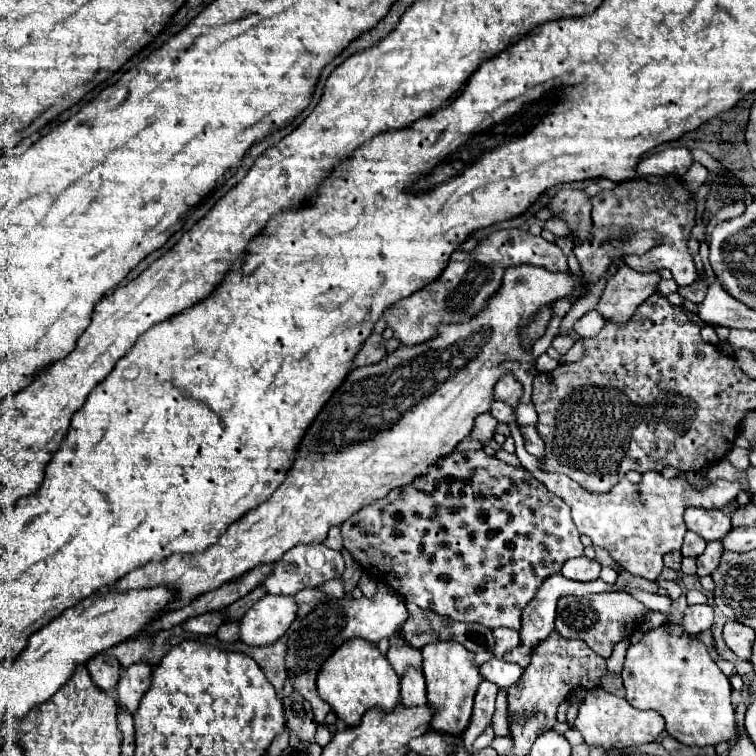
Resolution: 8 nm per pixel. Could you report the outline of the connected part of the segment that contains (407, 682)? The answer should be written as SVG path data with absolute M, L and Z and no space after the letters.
M411 668L407 676L401 676L401 702L405 706L421 706L427 702L425 678L421 670Z

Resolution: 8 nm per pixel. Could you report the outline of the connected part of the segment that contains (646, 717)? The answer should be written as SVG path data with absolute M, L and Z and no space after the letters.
M603 688L587 690L585 702L579 706L579 714L573 726L583 734L587 746L603 748L627 748L655 742L665 730L665 720L653 710L637 710L625 698L615 696Z

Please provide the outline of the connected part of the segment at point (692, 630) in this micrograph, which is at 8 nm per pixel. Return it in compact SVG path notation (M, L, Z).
M697 604L697 606L687 606L685 618L683 618L683 628L687 634L697 636L703 630L709 630L713 626L713 608L709 604Z

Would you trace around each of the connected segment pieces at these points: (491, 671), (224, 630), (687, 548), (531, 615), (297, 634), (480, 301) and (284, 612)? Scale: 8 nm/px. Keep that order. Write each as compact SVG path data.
M491 658L487 660L487 664L481 666L481 674L485 680L489 682L495 682L499 688L509 688L513 686L521 674L523 674L523 668L519 664L513 664L513 662L507 662L503 658Z
M237 620L225 622L225 624L217 630L217 638L223 640L223 642L235 642L235 640L239 640L239 622L237 622Z
M687 532L683 548L681 548L683 556L701 556L703 550L705 550L705 540L695 532Z
M561 574L549 576L547 580L543 580L543 584L539 586L539 592L535 594L535 600L531 600L531 604L527 604L527 608L523 608L523 620L521 620L521 644L527 648L535 648L545 636L549 636L555 630L555 619L557 616L557 600L563 594L575 594L575 596L583 596L583 594L601 594L601 592L613 592L613 590L625 590L635 598L643 598L643 590L627 590L627 588L617 588L615 584L605 584L601 578L595 582L573 582L567 580Z
M379 586L379 592L373 598L361 596L351 598L343 596L343 600L335 600L337 604L319 604L311 614L297 620L293 630L289 630L289 650L287 650L287 670L293 678L293 688L299 690L311 704L315 720L319 724L325 722L325 716L329 714L331 706L321 700L317 694L317 672L321 664L335 652L345 640L349 638L365 638L369 642L379 642L381 638L391 638L393 632L407 620L407 608L405 600L399 598L397 592L393 592L387 586Z
M519 228L499 230L489 238L481 240L473 252L455 252L449 260L449 266L433 284L393 304L389 310L385 310L383 318L387 326L393 328L395 338L399 338L401 344L415 346L427 342L437 334L439 324L475 318L485 306L485 300L499 290L503 272L519 264L533 264L551 272L569 272L567 256L561 252L557 244L547 242L541 236L533 236L527 230Z
M267 594L241 620L241 640L249 646L265 646L279 640L297 618L293 596Z

